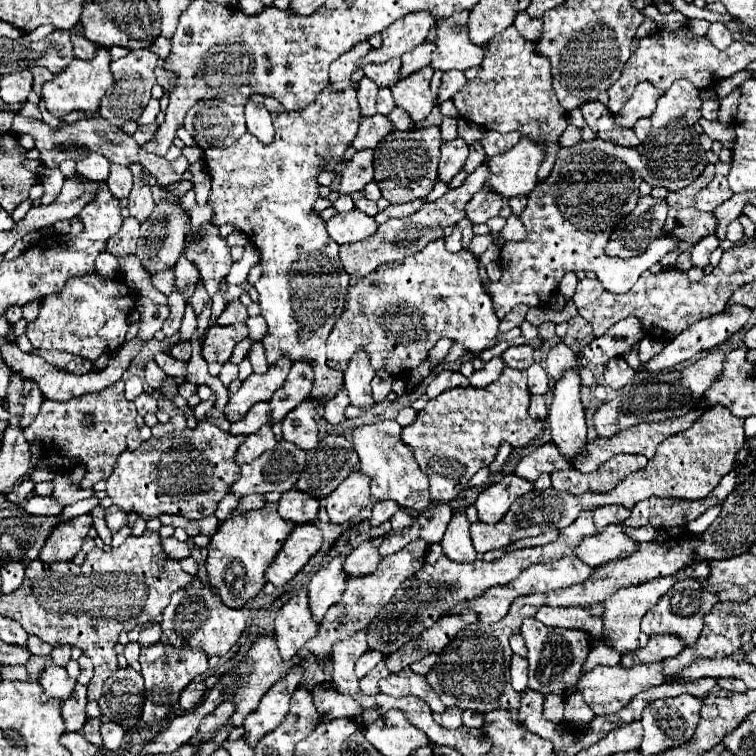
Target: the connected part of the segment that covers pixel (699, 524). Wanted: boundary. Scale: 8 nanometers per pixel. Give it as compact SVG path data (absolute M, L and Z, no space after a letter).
M714 505L714 507L710 507L710 509L706 509L700 517L696 517L690 525L686 525L686 529L690 531L690 533L704 533L706 529L708 529L708 525L720 515L720 509L722 509L722 505Z

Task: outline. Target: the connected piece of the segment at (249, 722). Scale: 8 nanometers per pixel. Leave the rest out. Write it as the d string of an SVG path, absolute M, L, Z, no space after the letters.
M302 667L290 669L290 673L286 677L282 677L268 689L268 693L262 697L258 709L244 719L242 727L246 731L244 741L248 747L254 747L272 727L280 725L282 717L286 717L286 713L288 713L290 697L294 693L294 689L300 685L300 681L302 681Z

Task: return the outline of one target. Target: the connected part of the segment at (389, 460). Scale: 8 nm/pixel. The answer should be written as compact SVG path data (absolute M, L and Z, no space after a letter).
M396 421L362 425L352 429L352 445L360 457L360 469L372 479L372 497L392 499L400 507L424 511L432 503L428 497L428 479L418 469L412 449L400 439L400 431L402 427Z

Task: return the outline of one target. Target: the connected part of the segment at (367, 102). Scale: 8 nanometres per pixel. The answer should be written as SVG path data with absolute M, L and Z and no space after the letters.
M364 77L358 87L358 103L362 115L374 115L376 113L376 95L378 95L378 85Z

